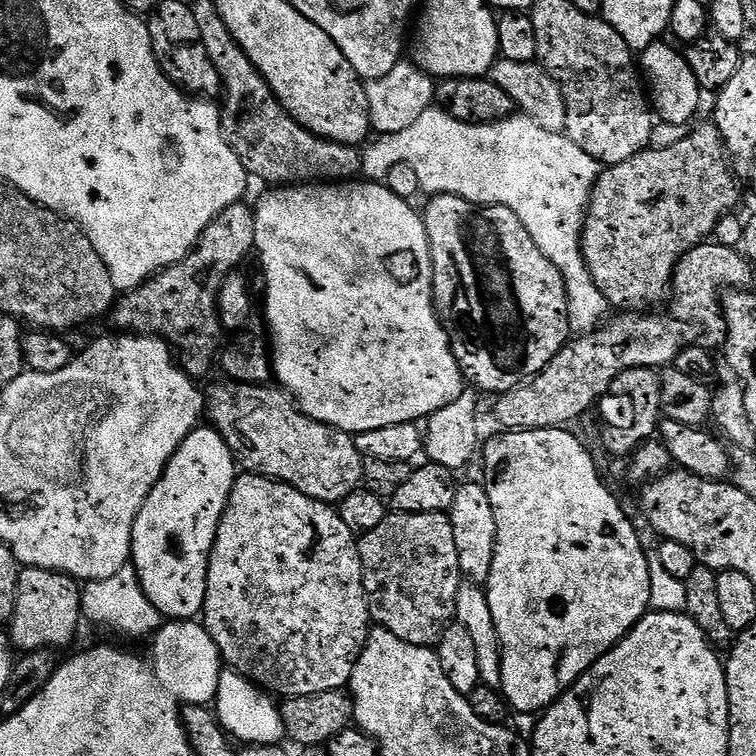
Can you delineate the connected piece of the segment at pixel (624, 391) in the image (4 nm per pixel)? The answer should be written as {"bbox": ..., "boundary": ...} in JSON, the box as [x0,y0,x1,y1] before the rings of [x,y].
{"bbox":[598,368,662,457],"boundary":[[[631,368],[618,378],[601,395],[598,401],[600,420],[605,428],[600,432],[600,440],[608,452],[616,456],[627,457],[636,451],[645,440],[653,439],[662,416],[660,406],[660,379],[650,368]]]}

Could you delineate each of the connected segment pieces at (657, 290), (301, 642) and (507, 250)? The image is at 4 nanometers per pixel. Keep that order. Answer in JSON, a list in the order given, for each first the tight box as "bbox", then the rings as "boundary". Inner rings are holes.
[{"bbox":[580,122,740,312],"boundary":[[[705,122],[693,127],[682,142],[674,142],[665,148],[649,146],[643,152],[634,154],[634,158],[626,158],[626,162],[618,162],[601,171],[584,210],[580,253],[590,278],[594,278],[598,290],[602,290],[613,309],[642,312],[669,295],[672,273],[681,256],[705,243],[728,208],[734,207],[740,200],[736,180],[728,167],[728,153],[724,150],[716,125]]]},{"bbox":[202,475,370,698],"boundary":[[[237,475],[208,559],[208,581],[202,623],[210,638],[214,638],[214,646],[218,646],[221,661],[231,671],[239,676],[245,676],[269,694],[287,698],[347,689],[356,659],[360,657],[360,651],[364,648],[370,631],[368,600],[364,597],[364,579],[357,537],[348,529],[346,522],[342,522],[339,511],[335,507],[324,504],[321,500],[311,500],[306,494],[270,476]]]},{"bbox":[422,194,569,394],"boundary":[[[436,194],[429,200],[432,201],[422,208],[422,215],[428,239],[428,250],[432,259],[432,302],[436,306],[436,317],[440,319],[440,324],[448,332],[448,341],[454,358],[462,369],[463,379],[467,383],[469,380],[473,384],[469,384],[473,389],[479,390],[481,393],[483,393],[482,391],[492,392],[491,394],[510,390],[521,384],[522,381],[529,380],[531,376],[537,376],[564,349],[564,345],[569,343],[568,299],[562,274],[558,274],[558,266],[554,266],[554,262],[550,262],[550,258],[546,258],[546,254],[542,254],[542,250],[538,250],[534,238],[530,238],[526,226],[522,226],[522,222],[518,222],[518,214],[514,214],[514,210],[501,204],[475,204],[457,196]]]}]

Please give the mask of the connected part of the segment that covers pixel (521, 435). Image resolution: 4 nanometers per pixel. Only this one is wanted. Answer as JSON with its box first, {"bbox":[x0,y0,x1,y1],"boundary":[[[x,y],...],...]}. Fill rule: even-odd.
{"bbox":[482,427,650,714],"boundary":[[[567,427],[562,428],[543,428],[542,430],[526,430],[518,432],[515,430],[504,430],[494,437],[488,443],[485,443],[482,448],[482,456],[484,452],[484,477],[482,483],[484,488],[490,494],[490,506],[494,506],[494,522],[496,523],[496,545],[494,546],[494,556],[492,565],[486,581],[486,591],[488,594],[488,605],[490,606],[490,614],[494,616],[494,626],[498,630],[498,638],[500,639],[500,653],[502,654],[502,674],[500,675],[499,691],[508,699],[508,704],[516,712],[536,712],[535,714],[543,713],[545,708],[549,708],[551,704],[557,700],[567,688],[575,682],[583,672],[594,663],[595,660],[602,654],[606,654],[614,645],[626,635],[644,616],[645,612],[649,611],[648,603],[650,602],[650,566],[648,565],[648,552],[646,548],[640,545],[640,536],[636,533],[634,525],[628,521],[628,516],[624,513],[622,505],[616,501],[616,496],[610,489],[604,485],[604,480],[600,477],[600,472],[596,469],[596,464],[592,461],[590,453],[584,449],[584,444],[575,436],[574,433],[568,432]]]}

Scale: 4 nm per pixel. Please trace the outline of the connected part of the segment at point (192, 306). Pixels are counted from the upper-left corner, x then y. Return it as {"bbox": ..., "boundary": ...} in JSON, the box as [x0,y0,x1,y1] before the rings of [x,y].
{"bbox":[110,202,256,382],"boundary":[[[241,202],[239,204],[231,204],[226,206],[226,210],[222,210],[222,214],[218,214],[210,222],[210,226],[206,226],[206,230],[202,230],[202,234],[196,239],[196,244],[186,254],[186,258],[182,258],[176,264],[172,264],[169,268],[163,268],[161,272],[152,276],[145,284],[139,284],[137,288],[130,289],[129,292],[123,293],[113,304],[110,313],[110,319],[117,324],[119,331],[124,334],[143,334],[146,336],[159,336],[161,340],[167,340],[172,345],[173,349],[178,353],[179,367],[186,373],[187,376],[192,377],[193,380],[200,382],[211,368],[215,369],[218,364],[218,357],[222,347],[222,339],[225,335],[223,324],[220,323],[220,290],[224,282],[231,272],[237,271],[241,267],[240,263],[247,258],[248,255],[253,255],[256,246],[256,214],[251,207],[247,208],[247,203]]]}

